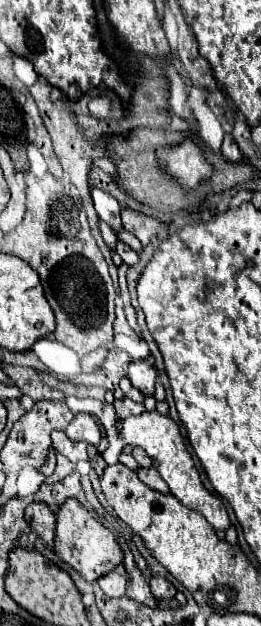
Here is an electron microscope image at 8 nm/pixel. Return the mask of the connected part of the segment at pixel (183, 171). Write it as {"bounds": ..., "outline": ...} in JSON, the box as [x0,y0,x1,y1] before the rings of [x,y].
{"bounds":[157,142,213,188],"outline":[[[181,142],[179,146],[169,146],[157,150],[159,160],[167,162],[167,168],[173,176],[177,176],[177,182],[185,188],[197,188],[205,178],[213,174],[213,166],[205,162],[205,156],[201,154],[201,148],[193,142]]]}

